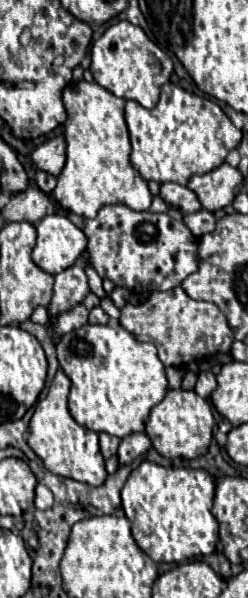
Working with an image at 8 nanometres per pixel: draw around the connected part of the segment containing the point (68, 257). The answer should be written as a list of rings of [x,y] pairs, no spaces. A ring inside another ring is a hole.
[[[48,215],[36,225],[38,241],[32,251],[34,263],[50,275],[72,267],[86,251],[88,237],[68,217]]]

